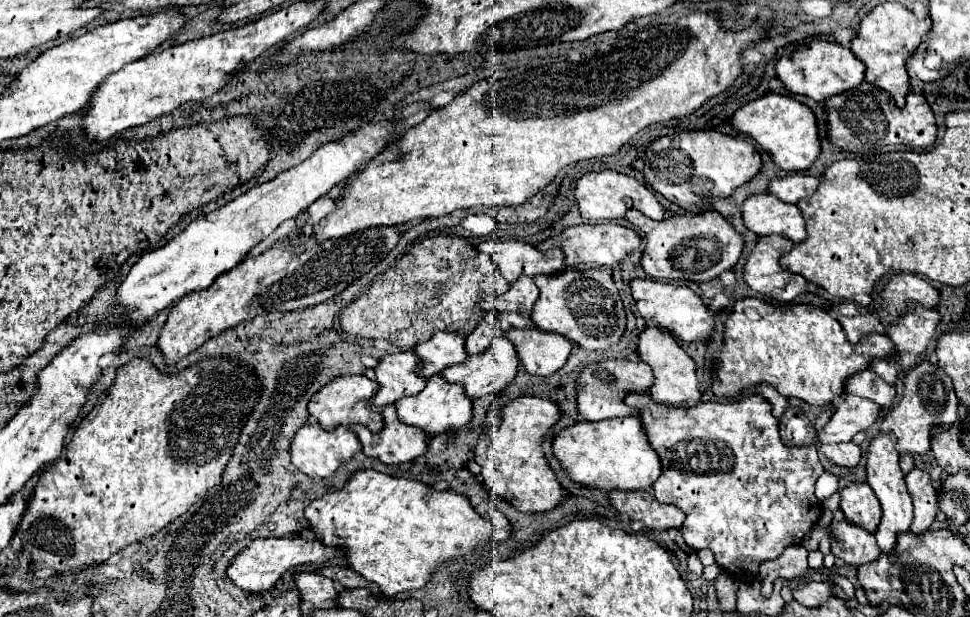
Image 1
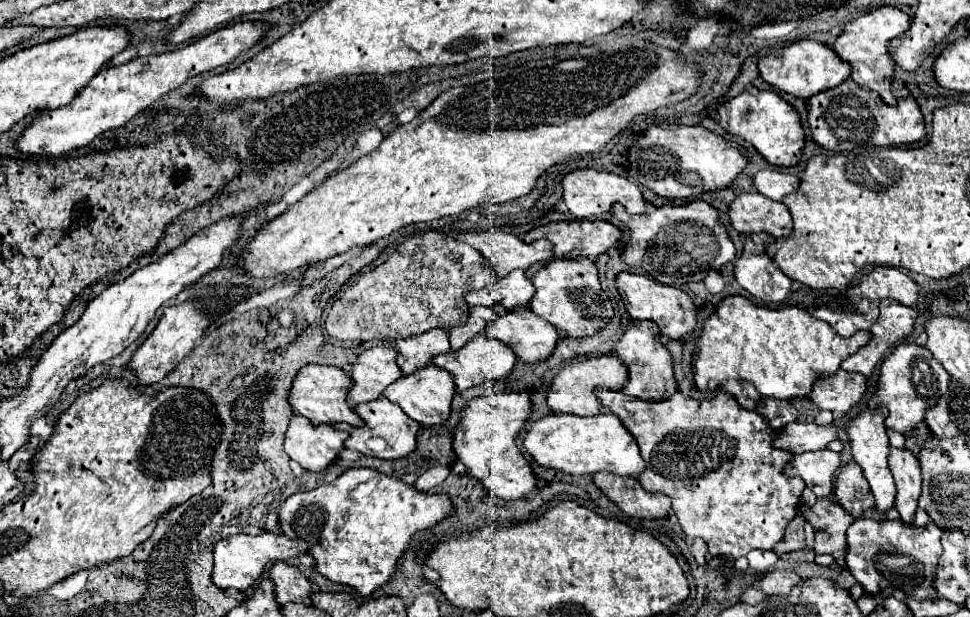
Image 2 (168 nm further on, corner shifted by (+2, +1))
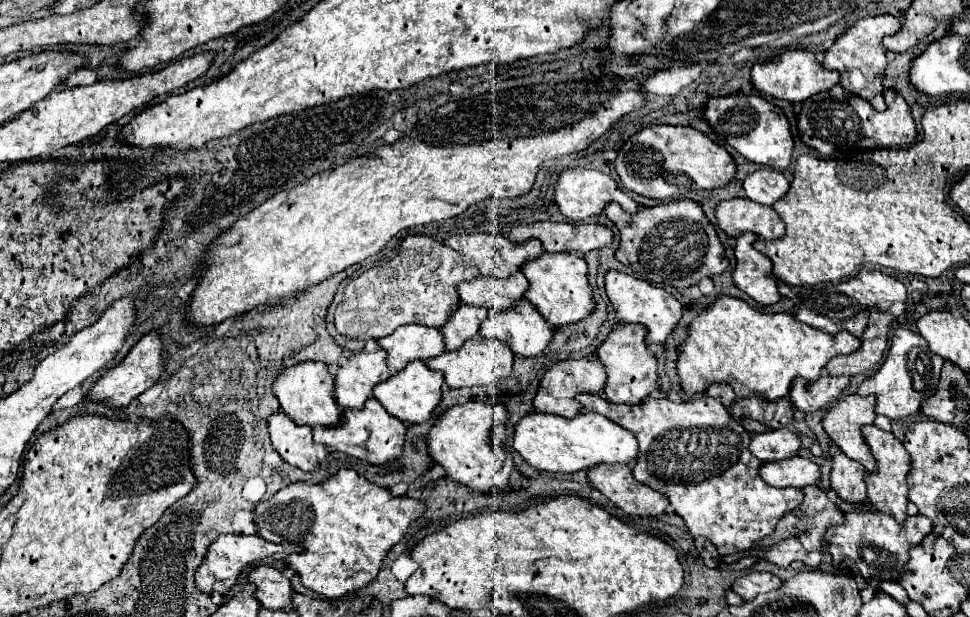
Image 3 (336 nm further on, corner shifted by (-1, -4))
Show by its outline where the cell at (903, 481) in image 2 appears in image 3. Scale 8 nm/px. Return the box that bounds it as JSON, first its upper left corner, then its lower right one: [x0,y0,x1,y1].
[863,426,909,522]

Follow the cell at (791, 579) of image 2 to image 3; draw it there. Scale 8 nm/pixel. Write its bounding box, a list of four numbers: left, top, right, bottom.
[733,572,783,600]

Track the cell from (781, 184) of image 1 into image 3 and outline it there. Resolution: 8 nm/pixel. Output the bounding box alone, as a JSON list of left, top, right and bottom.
[743,168,789,206]

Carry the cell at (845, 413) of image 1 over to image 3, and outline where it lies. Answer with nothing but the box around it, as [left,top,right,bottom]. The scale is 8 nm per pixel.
[751,428,801,462]

